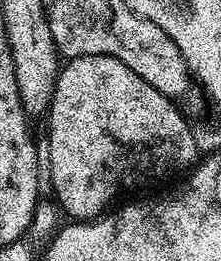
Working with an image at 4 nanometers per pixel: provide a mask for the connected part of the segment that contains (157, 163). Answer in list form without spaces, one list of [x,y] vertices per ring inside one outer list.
[[[83,56],[68,59],[60,67],[47,115],[49,178],[53,181],[56,205],[62,211],[65,209],[70,219],[87,222],[106,213],[120,194],[137,190],[160,178],[169,178],[180,170],[188,171],[198,161],[199,147],[194,127],[189,127],[184,116],[178,103],[155,92],[147,80],[131,72],[131,68],[117,58]]]

